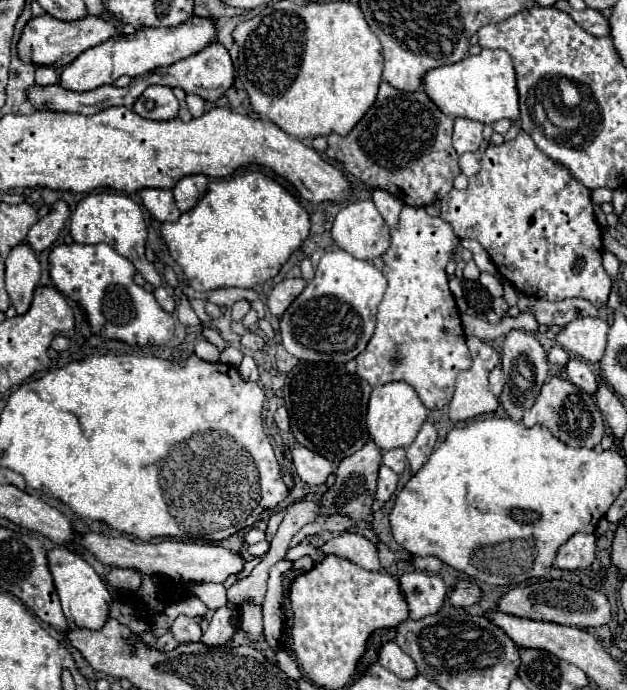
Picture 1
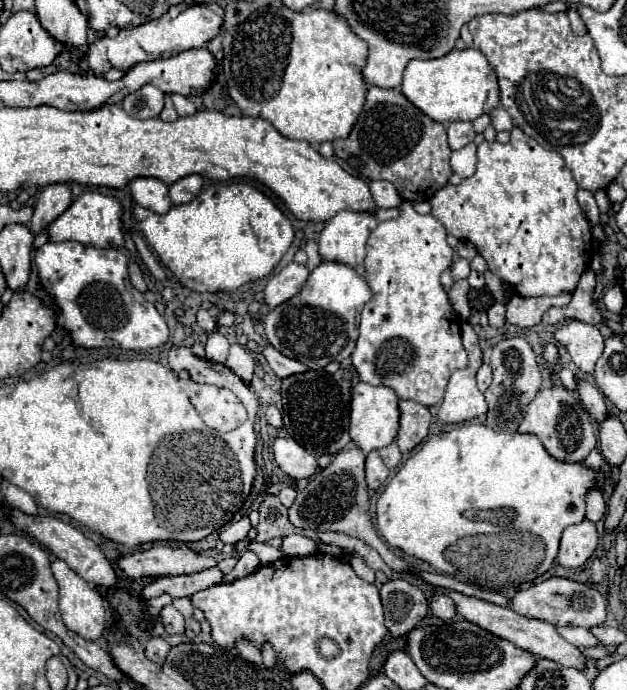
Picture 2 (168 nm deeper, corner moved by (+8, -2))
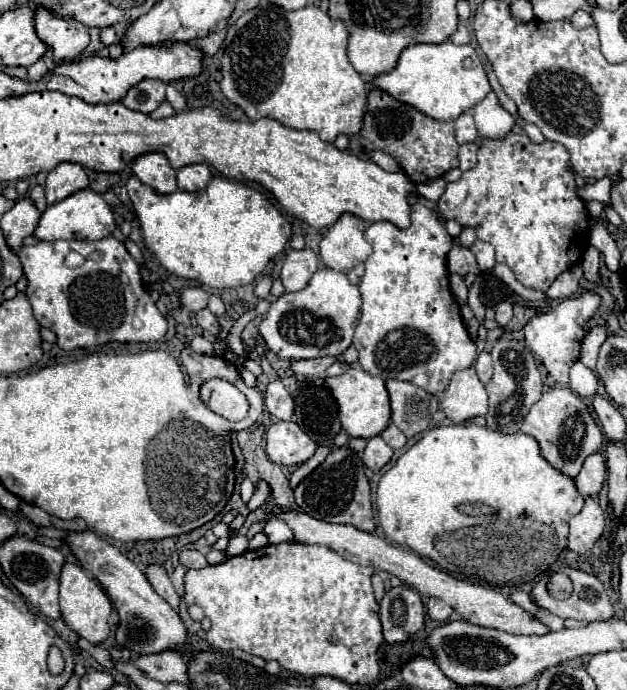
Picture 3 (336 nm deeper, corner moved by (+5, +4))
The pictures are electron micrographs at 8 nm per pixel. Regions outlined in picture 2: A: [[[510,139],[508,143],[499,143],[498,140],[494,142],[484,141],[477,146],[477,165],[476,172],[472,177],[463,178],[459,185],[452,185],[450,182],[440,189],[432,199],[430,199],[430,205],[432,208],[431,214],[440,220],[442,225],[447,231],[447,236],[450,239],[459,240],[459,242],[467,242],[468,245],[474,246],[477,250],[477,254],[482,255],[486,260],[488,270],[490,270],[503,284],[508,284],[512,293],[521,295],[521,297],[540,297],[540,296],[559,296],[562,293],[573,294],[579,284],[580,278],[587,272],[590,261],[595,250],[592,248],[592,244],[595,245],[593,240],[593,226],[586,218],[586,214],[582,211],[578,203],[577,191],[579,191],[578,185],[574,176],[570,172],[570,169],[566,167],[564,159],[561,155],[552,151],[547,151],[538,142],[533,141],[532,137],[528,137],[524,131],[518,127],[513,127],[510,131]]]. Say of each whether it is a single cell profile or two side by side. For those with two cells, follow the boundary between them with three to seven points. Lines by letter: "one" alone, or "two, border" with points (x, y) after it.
A: one

